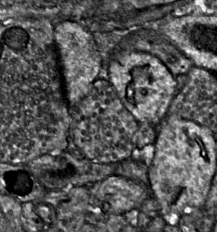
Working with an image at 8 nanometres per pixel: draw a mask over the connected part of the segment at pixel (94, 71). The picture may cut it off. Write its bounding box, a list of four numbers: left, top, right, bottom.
[54,20,103,107]

